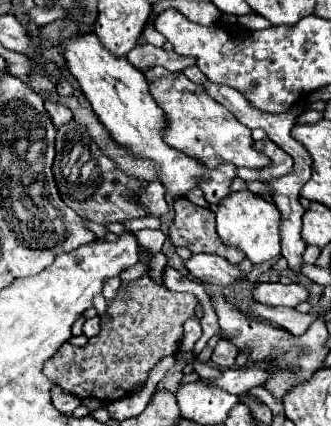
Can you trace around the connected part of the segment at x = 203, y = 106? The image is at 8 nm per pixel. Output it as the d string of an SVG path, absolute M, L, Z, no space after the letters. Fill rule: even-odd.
M155 66L143 74L151 86L153 98L169 118L167 136L165 136L169 146L185 152L187 156L197 158L207 168L215 168L221 164L235 164L237 168L271 166L271 160L255 150L251 130L243 126L239 120L235 120L235 116L225 106L215 102L203 90L203 86L191 82L183 72L169 72L161 66Z

